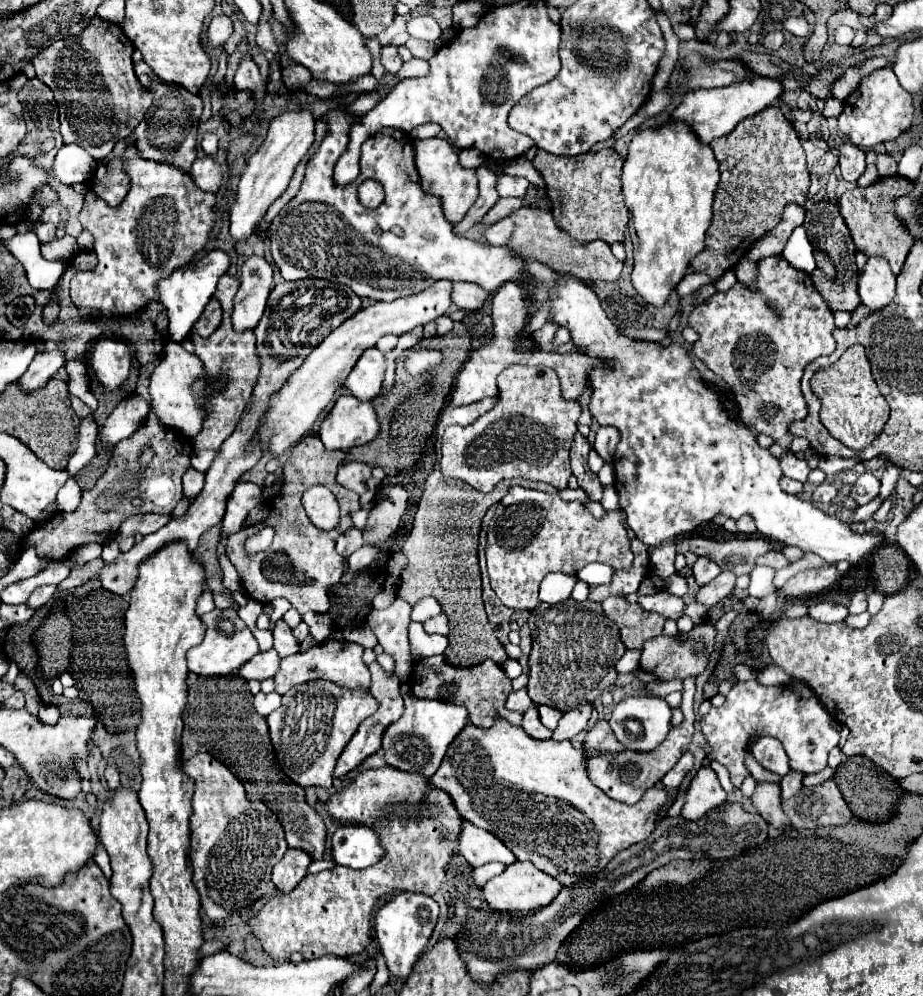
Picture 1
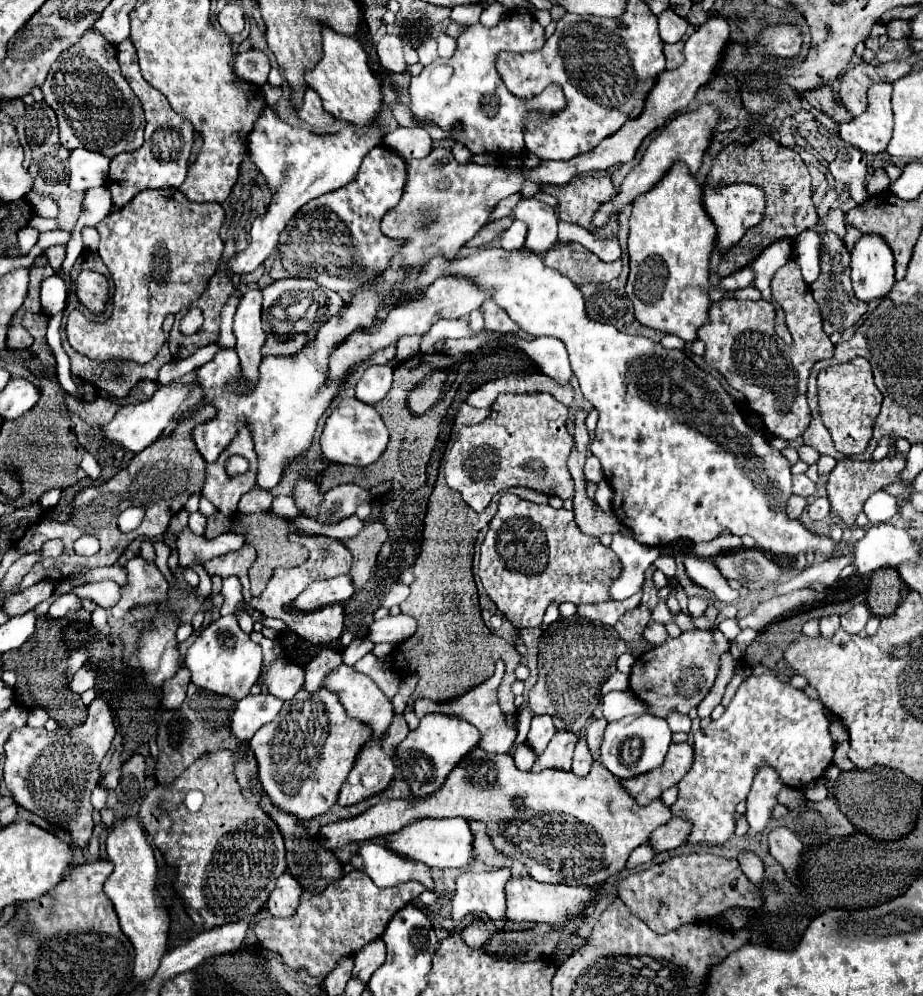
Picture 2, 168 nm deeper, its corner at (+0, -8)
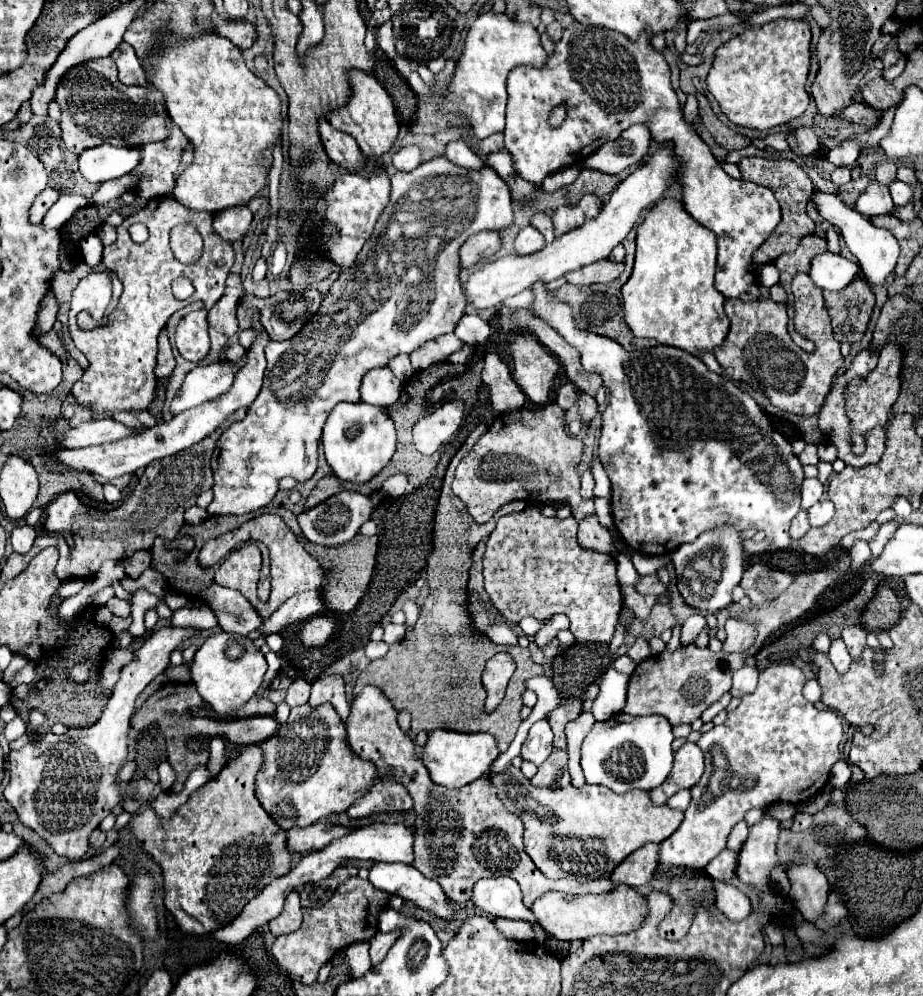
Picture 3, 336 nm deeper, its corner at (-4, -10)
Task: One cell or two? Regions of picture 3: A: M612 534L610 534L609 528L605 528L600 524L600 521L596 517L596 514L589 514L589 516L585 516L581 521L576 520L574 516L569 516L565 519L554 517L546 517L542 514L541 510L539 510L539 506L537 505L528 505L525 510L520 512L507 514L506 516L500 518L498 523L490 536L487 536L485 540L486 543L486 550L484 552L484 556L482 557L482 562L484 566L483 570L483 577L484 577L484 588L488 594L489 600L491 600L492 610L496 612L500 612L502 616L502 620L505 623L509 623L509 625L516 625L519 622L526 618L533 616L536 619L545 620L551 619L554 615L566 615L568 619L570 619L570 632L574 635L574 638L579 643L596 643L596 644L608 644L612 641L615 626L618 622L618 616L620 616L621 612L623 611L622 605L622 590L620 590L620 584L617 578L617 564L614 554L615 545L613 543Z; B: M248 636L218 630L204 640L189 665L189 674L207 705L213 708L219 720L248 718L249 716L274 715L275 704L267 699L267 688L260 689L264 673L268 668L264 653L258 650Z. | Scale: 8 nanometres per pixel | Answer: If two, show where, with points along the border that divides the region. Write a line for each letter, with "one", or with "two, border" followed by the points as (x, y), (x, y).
A: two, border (579, 521), (576, 531), (577, 541), (583, 547), (607, 551), (613, 554)
B: two, border (259, 688), (247, 702), (235, 716)

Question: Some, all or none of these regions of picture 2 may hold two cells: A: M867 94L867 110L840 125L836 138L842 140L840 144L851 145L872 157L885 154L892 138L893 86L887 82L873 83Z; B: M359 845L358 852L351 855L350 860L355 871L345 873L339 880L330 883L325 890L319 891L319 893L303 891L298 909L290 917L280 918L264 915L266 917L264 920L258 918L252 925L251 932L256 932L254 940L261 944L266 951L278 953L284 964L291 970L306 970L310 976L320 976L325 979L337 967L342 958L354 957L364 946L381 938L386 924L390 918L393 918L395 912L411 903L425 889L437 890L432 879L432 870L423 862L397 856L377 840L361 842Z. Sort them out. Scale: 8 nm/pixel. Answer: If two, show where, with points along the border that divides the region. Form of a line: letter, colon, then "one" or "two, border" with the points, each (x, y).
A: one
B: two, border (355, 869), (361, 869), (379, 887), (389, 887), (403, 881), (415, 880), (425, 888)

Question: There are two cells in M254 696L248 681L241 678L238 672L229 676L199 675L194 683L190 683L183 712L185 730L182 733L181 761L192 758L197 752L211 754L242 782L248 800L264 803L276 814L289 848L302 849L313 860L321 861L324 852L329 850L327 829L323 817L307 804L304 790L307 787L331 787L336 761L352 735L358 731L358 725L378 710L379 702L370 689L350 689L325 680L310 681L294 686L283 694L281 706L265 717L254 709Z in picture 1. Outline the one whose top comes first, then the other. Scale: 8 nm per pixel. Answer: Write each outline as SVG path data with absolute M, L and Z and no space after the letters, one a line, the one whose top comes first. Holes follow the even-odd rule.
M233 673L229 676L201 676L190 683L186 709L183 712L185 730L182 733L181 761L197 752L211 754L242 782L248 800L264 803L274 812L285 832L289 848L299 848L321 861L329 850L323 817L306 802L304 788L291 782L280 767L271 742L266 717L254 709L254 693L248 681Z
M325 680L294 686L283 694L281 706L266 717L271 742L283 773L304 789L318 786L329 789L336 761L346 744L358 731L358 725L378 708L379 702L370 689L350 689Z

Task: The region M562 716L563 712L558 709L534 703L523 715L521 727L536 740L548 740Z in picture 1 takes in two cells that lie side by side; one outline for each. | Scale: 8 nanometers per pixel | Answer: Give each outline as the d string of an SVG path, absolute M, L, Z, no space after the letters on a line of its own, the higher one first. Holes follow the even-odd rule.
M534 703L528 711L523 715L521 727L529 734L530 737L536 738L536 740L548 740L552 737L553 731L546 729L540 721L538 713L538 704Z
M538 705L538 713L542 724L546 729L550 729L550 731L558 727L558 722L563 716L563 712L560 712L560 710L545 705Z

